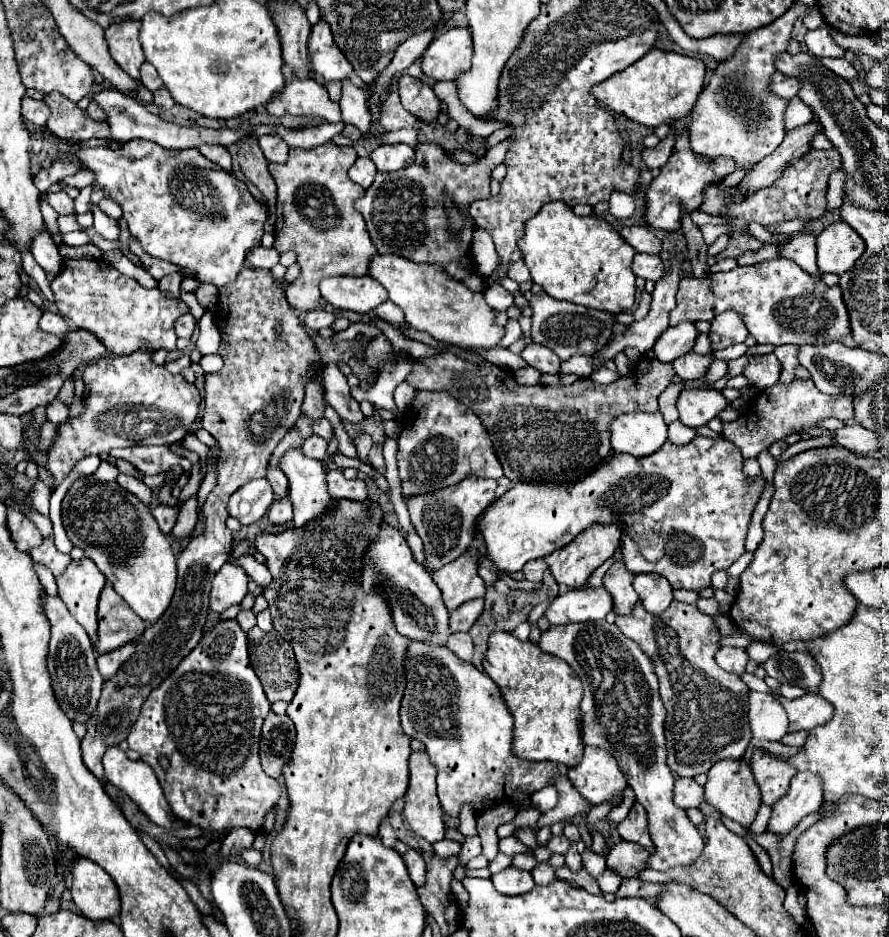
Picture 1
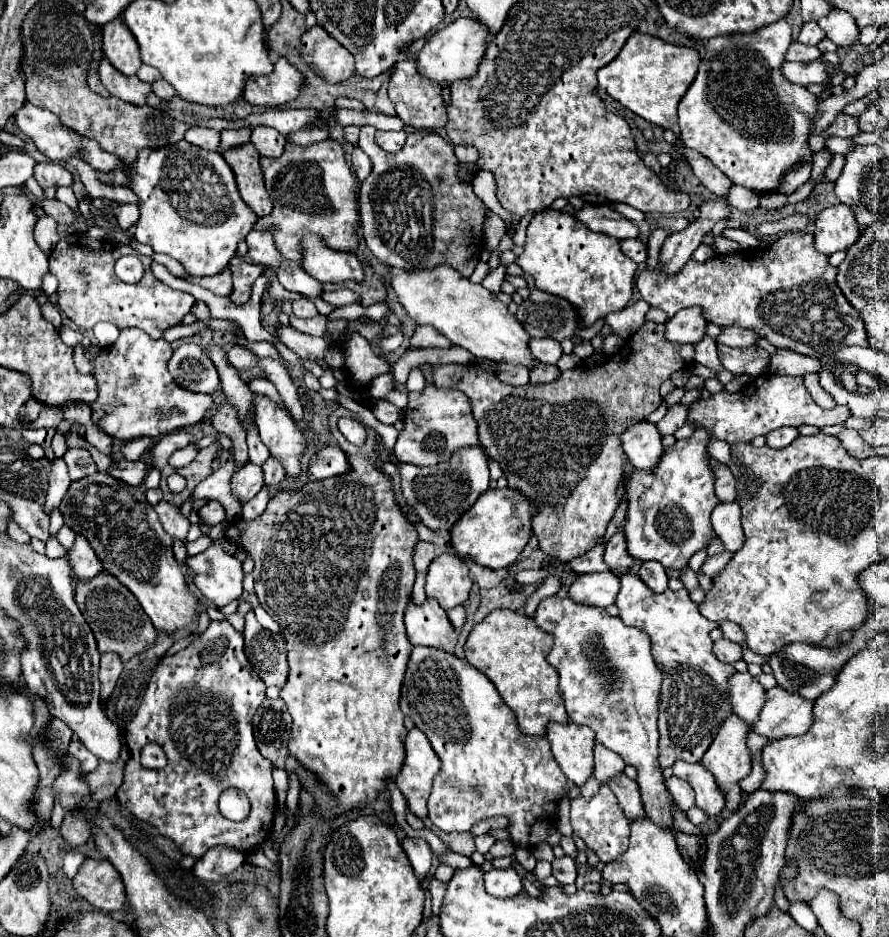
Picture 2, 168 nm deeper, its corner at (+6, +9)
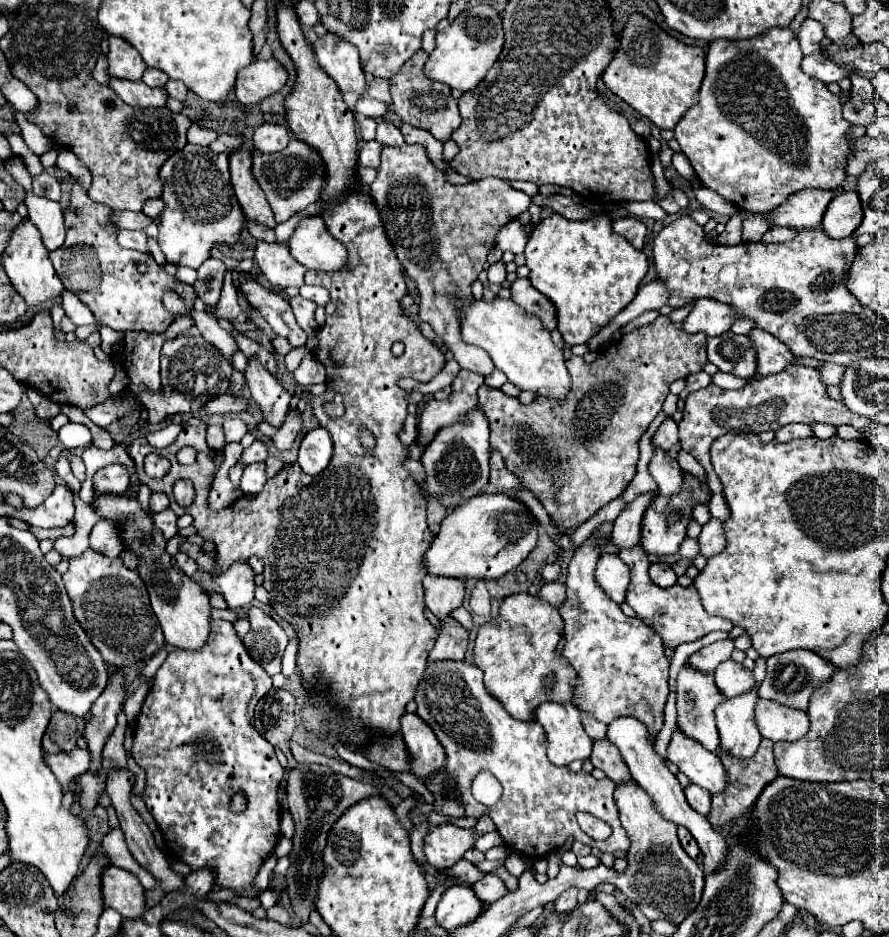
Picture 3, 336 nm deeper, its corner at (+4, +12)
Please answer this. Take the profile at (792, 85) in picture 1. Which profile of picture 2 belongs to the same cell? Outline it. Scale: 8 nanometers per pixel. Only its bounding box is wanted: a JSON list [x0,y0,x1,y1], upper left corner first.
[783,61,831,85]

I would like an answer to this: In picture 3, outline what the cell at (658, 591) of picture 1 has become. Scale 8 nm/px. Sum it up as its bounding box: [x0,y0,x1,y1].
[649,562,677,588]

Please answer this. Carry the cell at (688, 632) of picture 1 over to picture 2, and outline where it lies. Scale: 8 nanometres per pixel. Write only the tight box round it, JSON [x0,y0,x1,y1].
[615,573,735,769]

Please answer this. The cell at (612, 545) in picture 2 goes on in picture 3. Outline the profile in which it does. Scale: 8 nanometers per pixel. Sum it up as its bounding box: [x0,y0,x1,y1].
[611,494,653,550]

